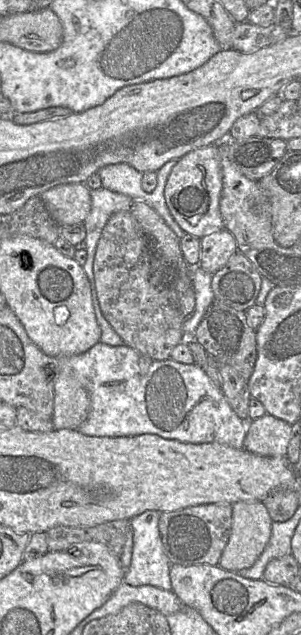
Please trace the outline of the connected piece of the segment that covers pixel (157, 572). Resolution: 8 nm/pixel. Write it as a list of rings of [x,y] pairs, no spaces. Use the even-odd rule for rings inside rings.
[[[145,511],[130,519],[133,533],[133,550],[122,551],[120,564],[125,570],[124,582],[130,586],[149,585],[170,591],[172,584],[170,580],[170,562],[166,556],[159,533],[158,523],[161,512]]]

